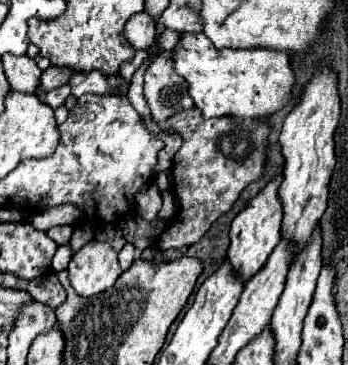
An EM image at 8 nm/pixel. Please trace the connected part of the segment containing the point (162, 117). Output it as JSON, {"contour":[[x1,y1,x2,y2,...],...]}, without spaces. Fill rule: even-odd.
{"contour":[[158,56,148,64,144,72,144,96,150,104,152,118,160,128,168,128,166,118,194,106,188,96,186,80,174,72,172,62,164,56]]}

